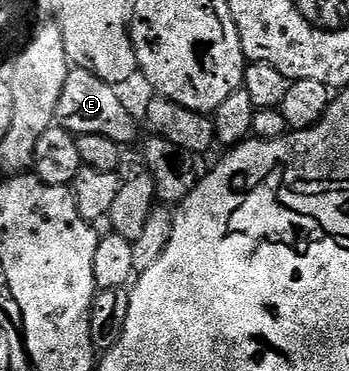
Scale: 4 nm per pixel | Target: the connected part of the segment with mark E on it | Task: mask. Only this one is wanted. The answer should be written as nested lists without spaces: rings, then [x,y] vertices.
[[[70,67],[67,86],[63,86],[63,94],[59,96],[56,123],[77,136],[99,134],[111,138],[117,144],[128,146],[137,136],[137,124],[117,92],[120,91],[114,85],[103,82],[103,78],[91,70]]]

